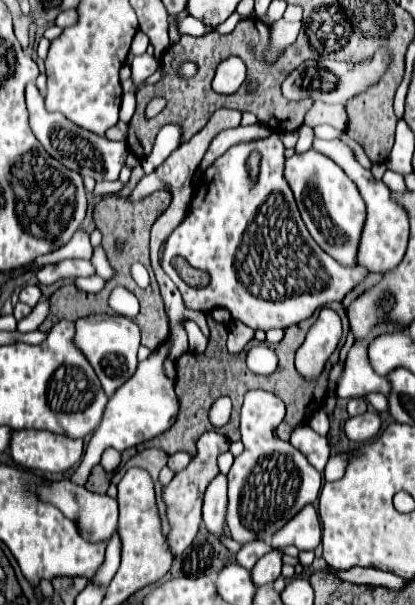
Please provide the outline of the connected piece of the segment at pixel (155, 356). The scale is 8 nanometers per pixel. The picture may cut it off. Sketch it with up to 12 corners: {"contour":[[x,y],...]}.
{"contour":[[167,344],[109,398],[71,476],[85,486],[105,448],[123,452],[173,426]]}

